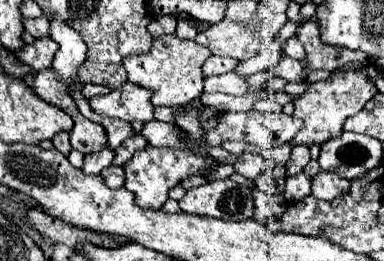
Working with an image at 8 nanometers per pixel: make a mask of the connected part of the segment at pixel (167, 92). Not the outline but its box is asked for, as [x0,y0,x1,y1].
[125,34,211,106]

